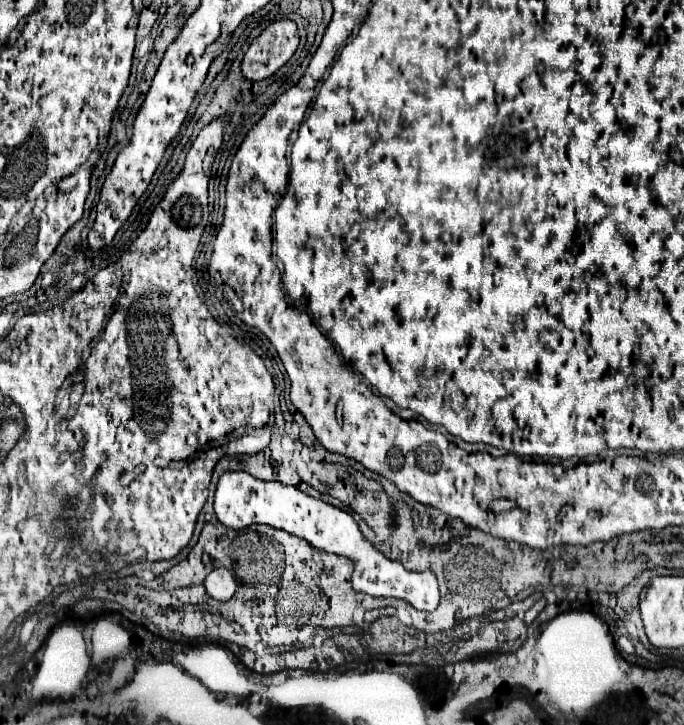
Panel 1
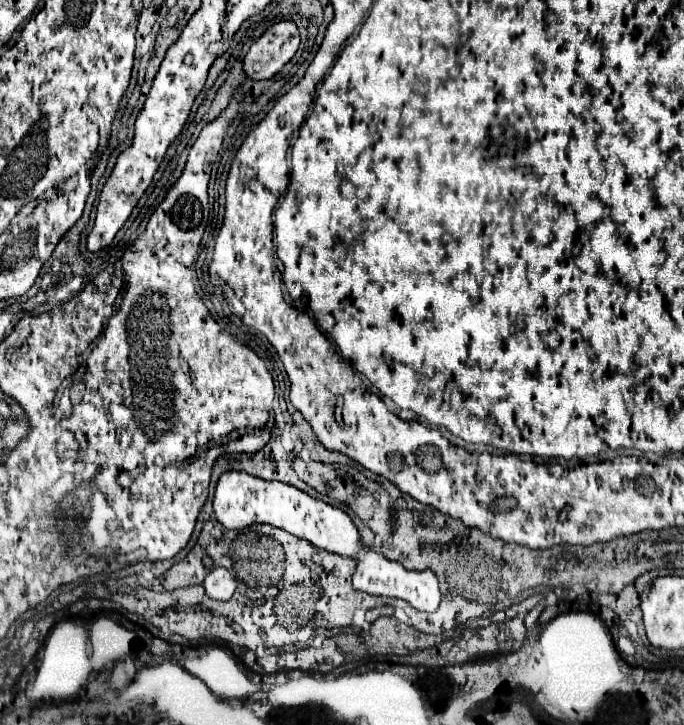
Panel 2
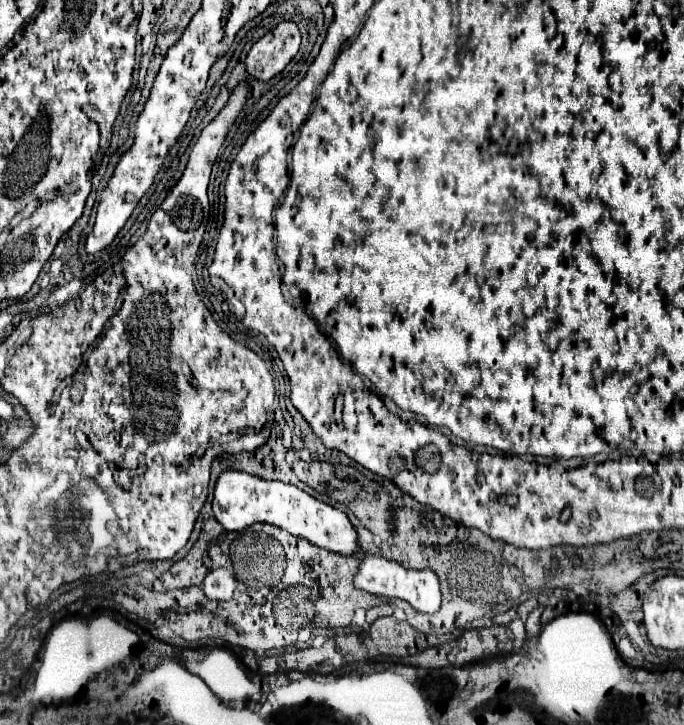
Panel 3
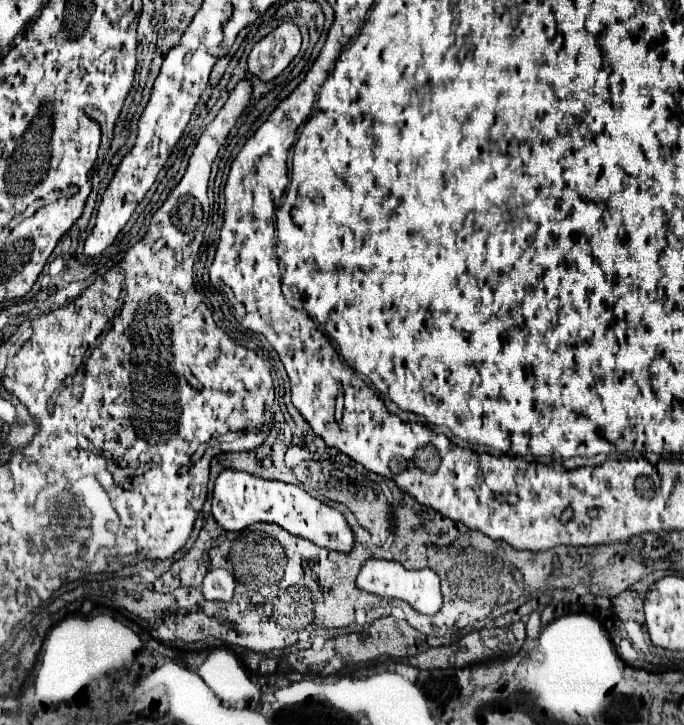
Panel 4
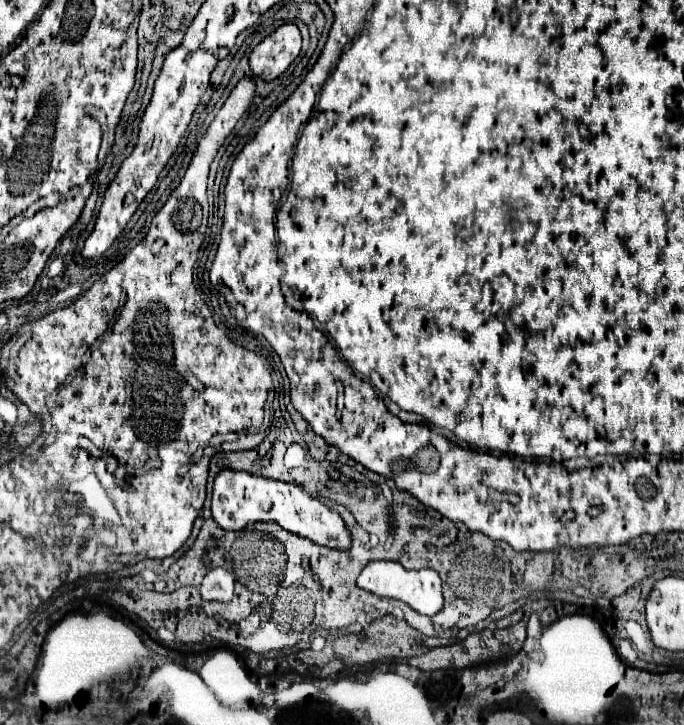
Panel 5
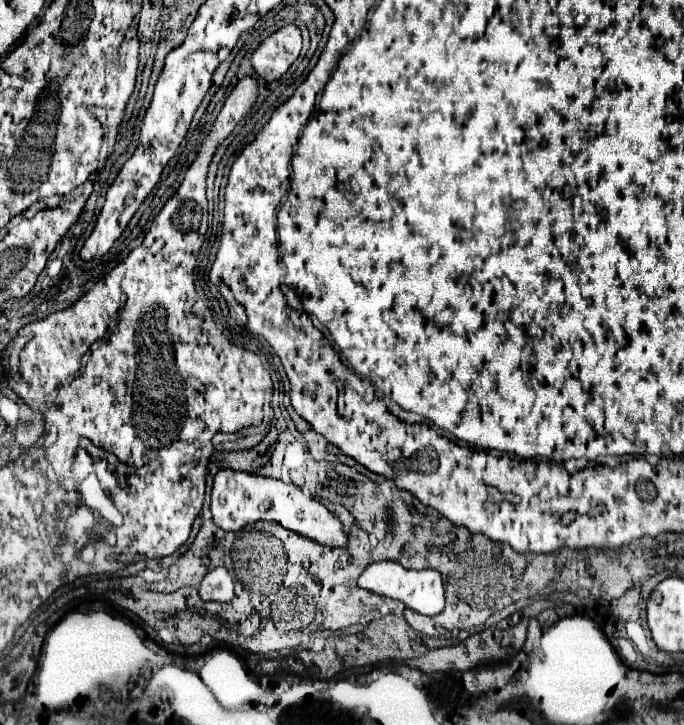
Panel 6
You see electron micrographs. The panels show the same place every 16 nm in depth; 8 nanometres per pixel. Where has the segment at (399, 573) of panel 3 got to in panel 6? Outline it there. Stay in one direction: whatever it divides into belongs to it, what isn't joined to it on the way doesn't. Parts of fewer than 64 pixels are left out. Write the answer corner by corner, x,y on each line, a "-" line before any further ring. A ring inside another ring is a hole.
372,562
360,574
358,586
364,588
364,590
370,590
374,594
380,594
380,596
402,600
412,610
416,610
420,614
426,614
426,616
436,616
444,608
442,578
436,570
406,570
398,562

